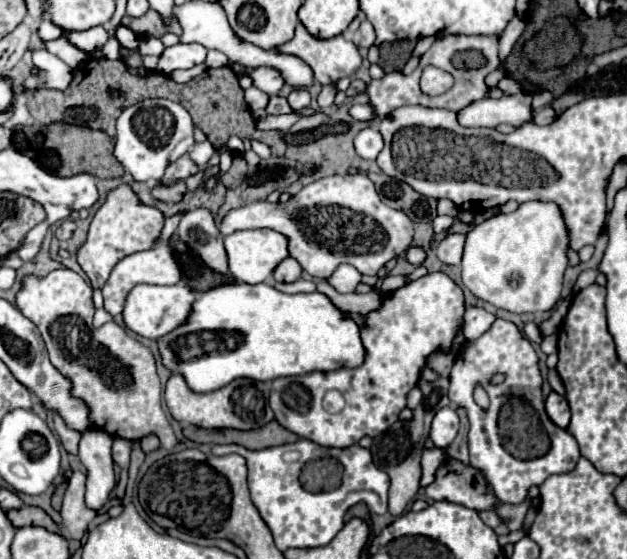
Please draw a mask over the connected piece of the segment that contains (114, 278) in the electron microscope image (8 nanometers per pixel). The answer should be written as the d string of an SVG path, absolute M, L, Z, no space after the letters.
M163 242L155 248L149 248L149 250L143 250L143 252L135 252L131 256L125 256L121 262L117 262L117 266L111 270L109 274L109 280L107 284L103 286L103 298L105 298L105 304L103 308L111 314L111 316L117 316L121 314L123 310L123 302L127 298L127 292L135 286L135 284L159 284L159 286L169 286L169 284L177 284L181 280L181 272L179 272L179 266L173 258L173 250L169 246L169 242Z

